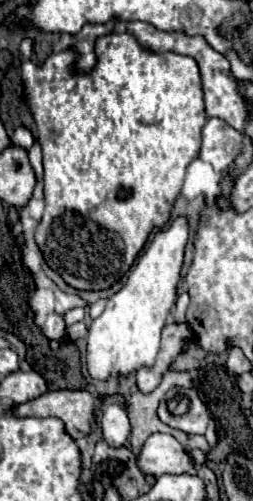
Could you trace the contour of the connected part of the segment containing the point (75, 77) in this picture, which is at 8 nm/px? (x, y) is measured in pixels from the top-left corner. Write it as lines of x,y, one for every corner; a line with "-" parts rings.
107,33
97,39
95,43
95,57
97,63
91,71
83,73
75,69
77,63
77,53
75,49
63,49
59,53
49,55
41,65
35,65
31,61
23,63
23,85
25,85
25,101
27,107
35,119
37,125
37,139
43,149
43,167
45,167
45,213
43,219
37,225
37,245
43,251
45,261
49,263
51,269
55,269
69,285
75,289
107,289
111,287
121,275
127,273
139,251
143,249
149,231
157,225
161,227
167,223
171,207
175,197
179,195
185,179
185,169
187,165
199,155
201,147
201,131
203,125
207,123
207,113
203,105
203,89
201,89
201,75
197,61
193,57
185,57
173,51
167,53
155,53
151,49
145,49
131,33

